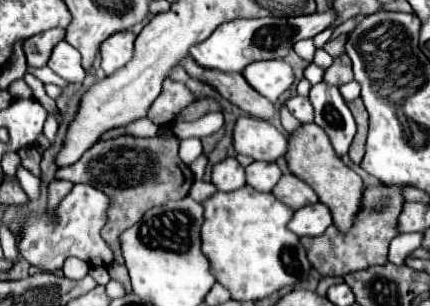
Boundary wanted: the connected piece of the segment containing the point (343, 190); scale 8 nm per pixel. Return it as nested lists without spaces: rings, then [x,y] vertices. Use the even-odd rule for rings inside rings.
[[[315,123],[301,125],[301,131],[293,131],[293,135],[289,135],[287,141],[289,141],[289,151],[285,153],[285,161],[287,161],[289,171],[301,181],[309,183],[309,187],[313,187],[319,201],[329,207],[333,225],[339,231],[349,231],[361,207],[361,195],[363,195],[361,177],[335,155],[327,133]]]

